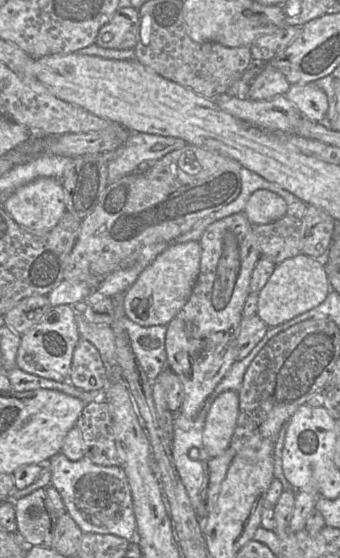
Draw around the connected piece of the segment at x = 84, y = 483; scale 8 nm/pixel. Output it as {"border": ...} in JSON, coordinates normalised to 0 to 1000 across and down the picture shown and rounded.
{"border":[[[182,812],[147,823],[144,839],[150,869],[171,880],[197,918],[247,957],[338,959],[400,970],[388,885],[362,839],[282,833],[253,819],[215,828]]]}

